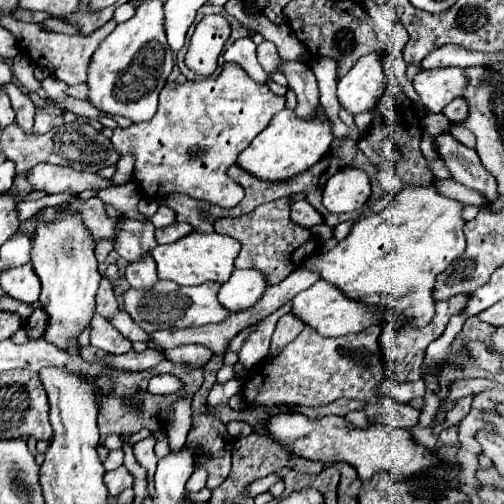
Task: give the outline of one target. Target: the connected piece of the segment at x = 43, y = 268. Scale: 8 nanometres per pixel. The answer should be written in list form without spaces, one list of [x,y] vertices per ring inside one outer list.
[[[62,206],[52,222],[38,218],[36,238],[32,242],[32,268],[42,282],[40,302],[48,314],[48,326],[44,338],[58,348],[66,350],[70,356],[78,354],[78,334],[92,320],[94,296],[100,284],[98,262],[94,256],[94,238],[82,222],[80,212]]]

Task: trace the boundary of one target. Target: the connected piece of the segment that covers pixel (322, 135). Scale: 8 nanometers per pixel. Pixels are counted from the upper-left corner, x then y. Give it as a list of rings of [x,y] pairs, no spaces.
[[[318,108],[316,118],[312,120],[298,120],[294,110],[278,112],[270,120],[270,124],[256,136],[256,140],[238,156],[236,166],[266,182],[284,182],[310,170],[328,152],[334,140],[330,132],[330,122],[322,112],[324,110]]]

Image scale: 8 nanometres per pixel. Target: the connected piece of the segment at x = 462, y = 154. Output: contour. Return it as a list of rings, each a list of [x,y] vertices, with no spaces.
[[[442,134],[436,138],[436,150],[450,168],[454,180],[472,190],[480,190],[486,196],[486,202],[494,202],[498,198],[496,180],[490,172],[486,172],[486,168],[482,168],[476,150],[462,146],[450,134]]]

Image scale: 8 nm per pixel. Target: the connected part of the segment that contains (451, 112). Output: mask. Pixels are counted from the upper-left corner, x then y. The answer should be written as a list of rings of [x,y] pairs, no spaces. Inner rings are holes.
[[[454,98],[444,110],[442,114],[450,120],[450,122],[458,122],[458,120],[464,120],[466,114],[468,114],[468,104],[464,98]]]

